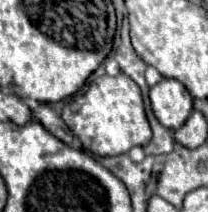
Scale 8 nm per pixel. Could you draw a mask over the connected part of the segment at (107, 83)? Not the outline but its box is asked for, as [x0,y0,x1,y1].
[61,73,151,157]

